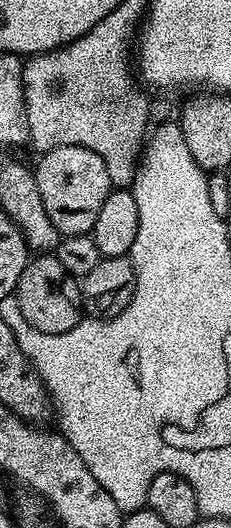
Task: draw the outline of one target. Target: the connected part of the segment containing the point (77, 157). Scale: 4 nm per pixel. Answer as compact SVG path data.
M78 145L55 147L36 158L35 172L39 183L39 196L43 198L43 207L47 207L47 216L60 231L62 238L92 234L95 219L103 208L103 199L111 191L107 166L95 151Z

